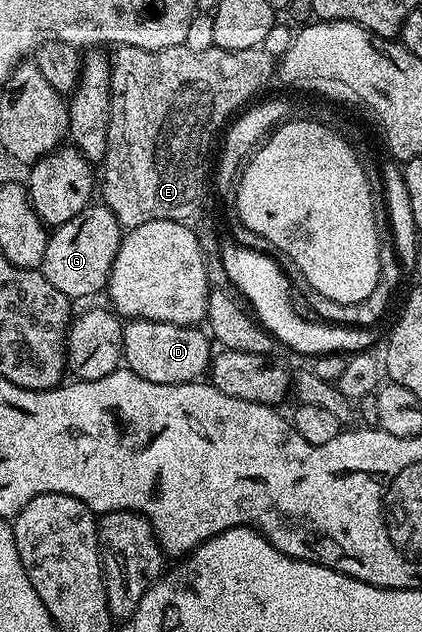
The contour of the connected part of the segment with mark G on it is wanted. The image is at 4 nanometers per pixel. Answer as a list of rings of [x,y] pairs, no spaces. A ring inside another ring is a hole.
[[[93,202],[83,208],[70,222],[57,224],[51,229],[39,271],[54,290],[62,290],[70,298],[103,293],[108,287],[110,270],[118,254],[122,229],[118,218],[103,202]]]

